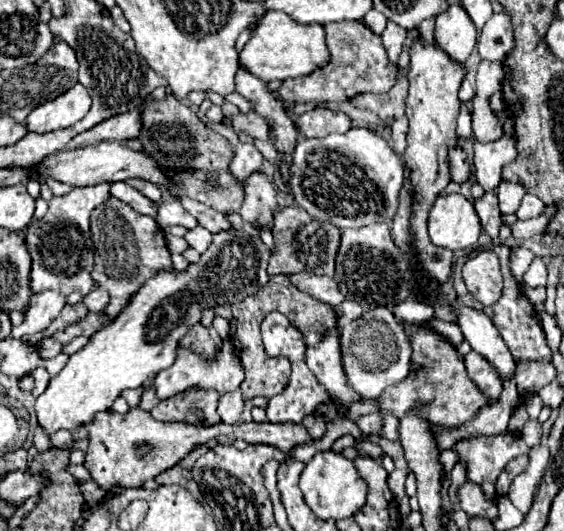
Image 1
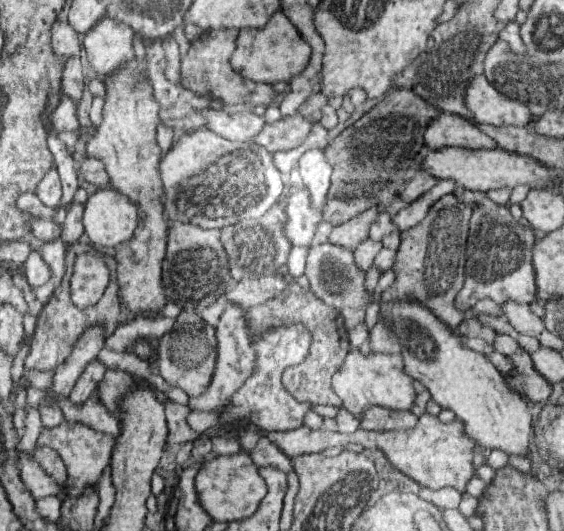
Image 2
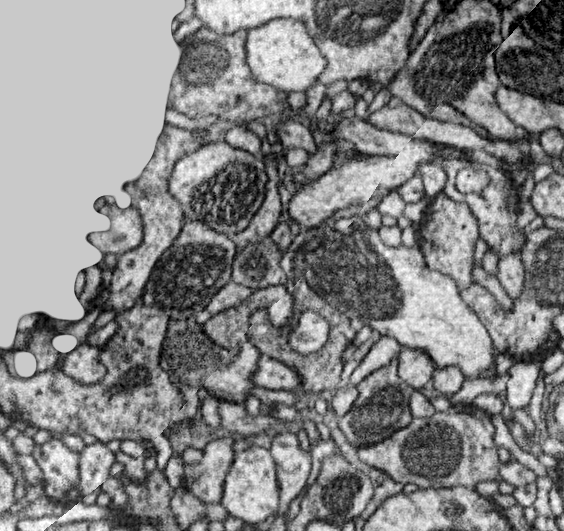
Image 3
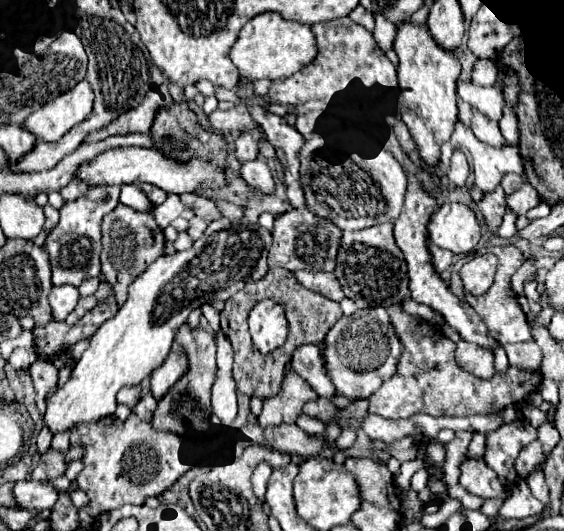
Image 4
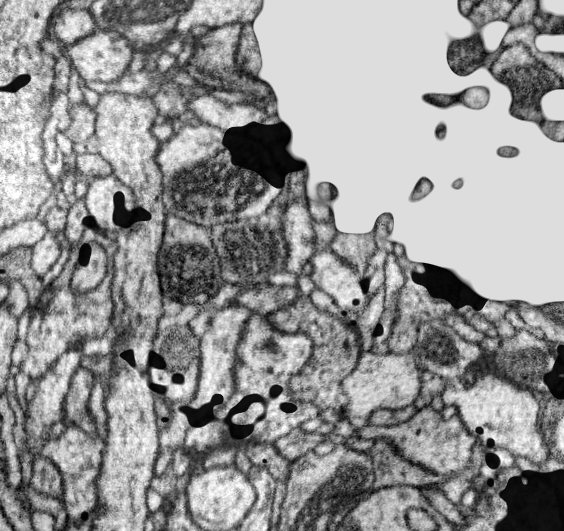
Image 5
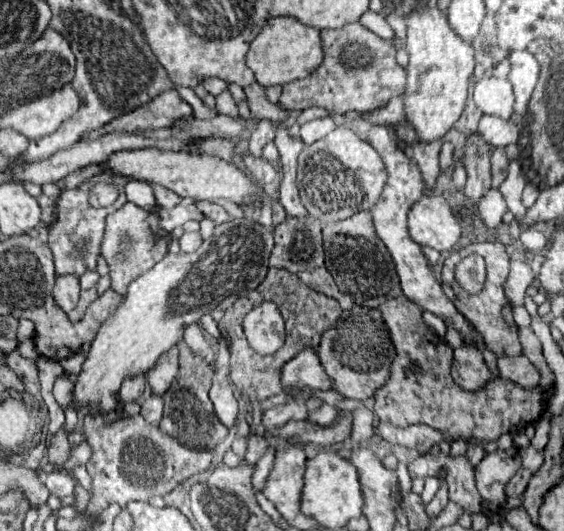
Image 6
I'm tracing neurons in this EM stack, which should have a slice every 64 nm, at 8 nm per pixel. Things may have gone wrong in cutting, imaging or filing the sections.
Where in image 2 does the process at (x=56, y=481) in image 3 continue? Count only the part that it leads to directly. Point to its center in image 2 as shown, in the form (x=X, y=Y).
(x=86, y=452)

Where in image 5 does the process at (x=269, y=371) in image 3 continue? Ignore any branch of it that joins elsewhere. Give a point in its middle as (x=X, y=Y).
(x=219, y=348)

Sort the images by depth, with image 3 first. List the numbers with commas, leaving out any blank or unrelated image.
3, 6, 4, 1, 2, 5

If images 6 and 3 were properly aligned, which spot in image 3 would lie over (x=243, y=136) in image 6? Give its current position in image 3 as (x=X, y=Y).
(x=323, y=143)

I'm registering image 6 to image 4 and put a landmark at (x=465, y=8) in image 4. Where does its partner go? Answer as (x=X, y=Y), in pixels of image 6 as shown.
(x=486, y=6)

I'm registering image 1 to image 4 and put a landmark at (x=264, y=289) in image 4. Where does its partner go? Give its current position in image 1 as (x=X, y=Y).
(x=270, y=299)

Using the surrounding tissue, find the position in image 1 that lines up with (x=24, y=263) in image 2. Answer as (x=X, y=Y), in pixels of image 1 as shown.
(x=545, y=265)

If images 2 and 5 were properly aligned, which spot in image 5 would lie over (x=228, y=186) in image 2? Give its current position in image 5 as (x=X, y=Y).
(x=229, y=181)

